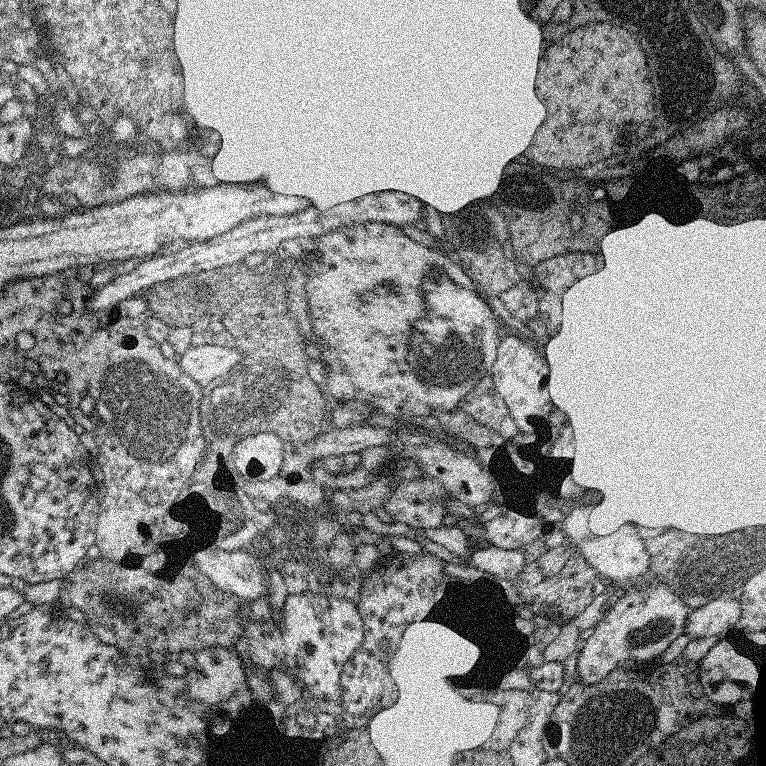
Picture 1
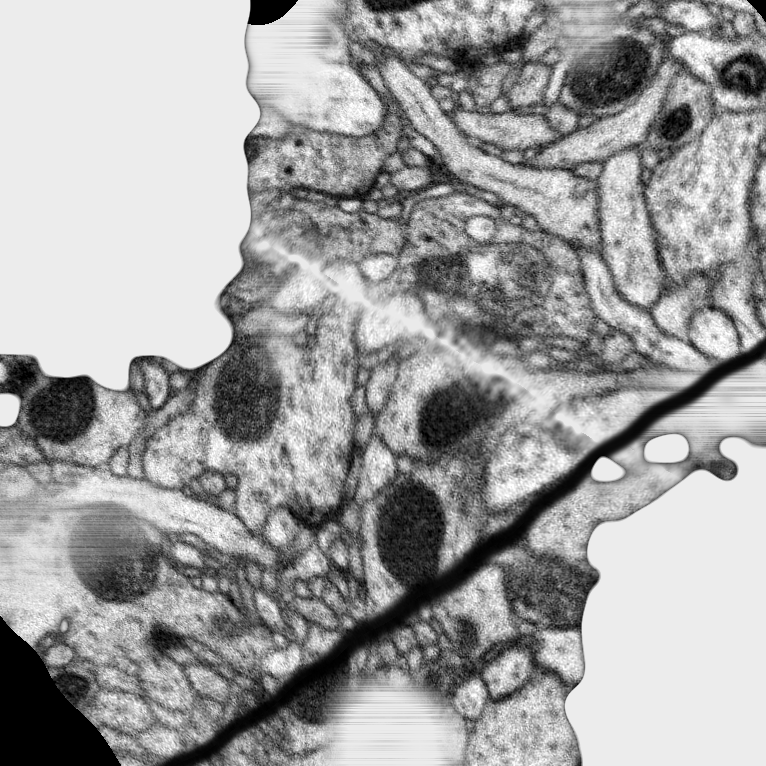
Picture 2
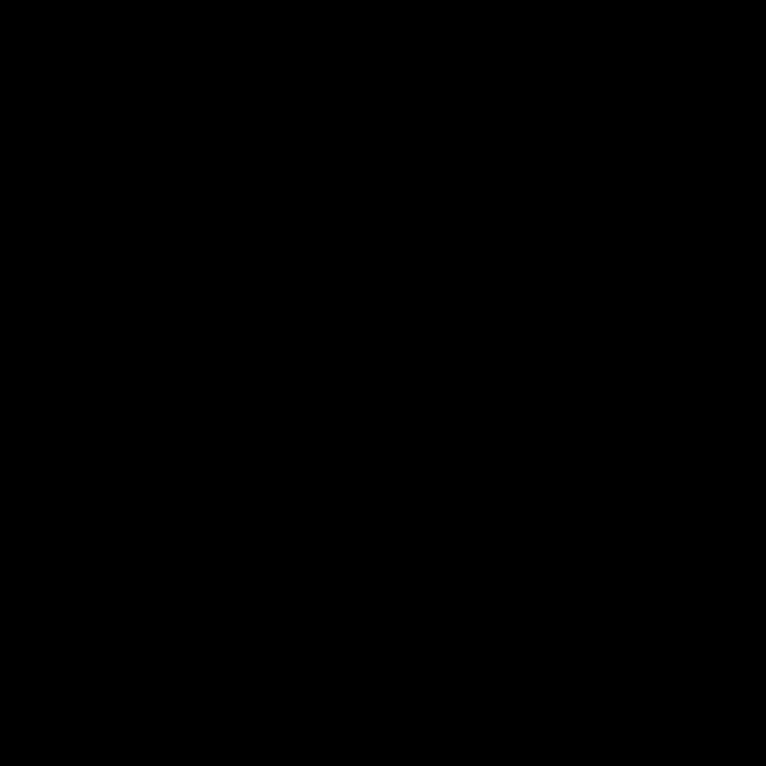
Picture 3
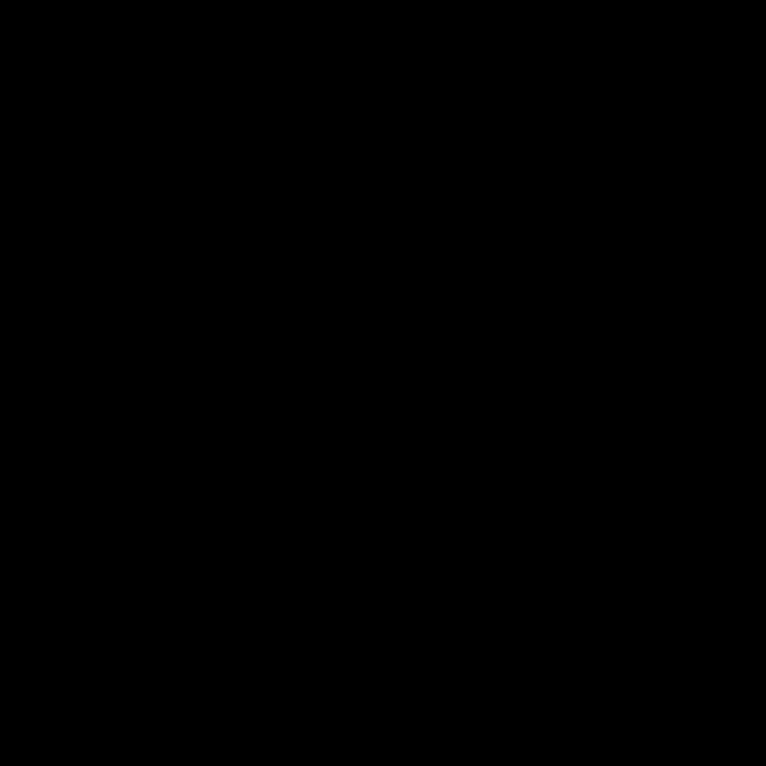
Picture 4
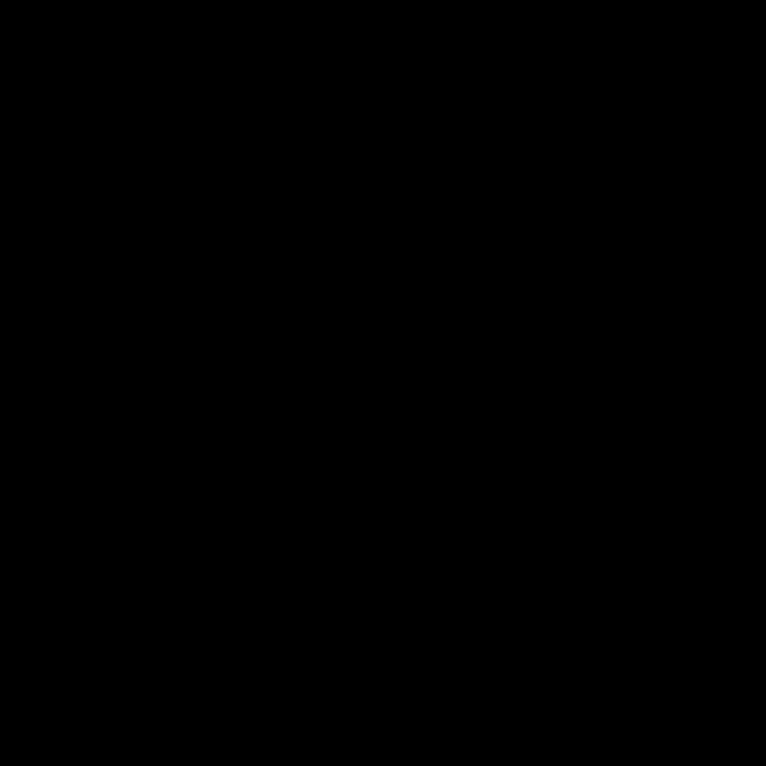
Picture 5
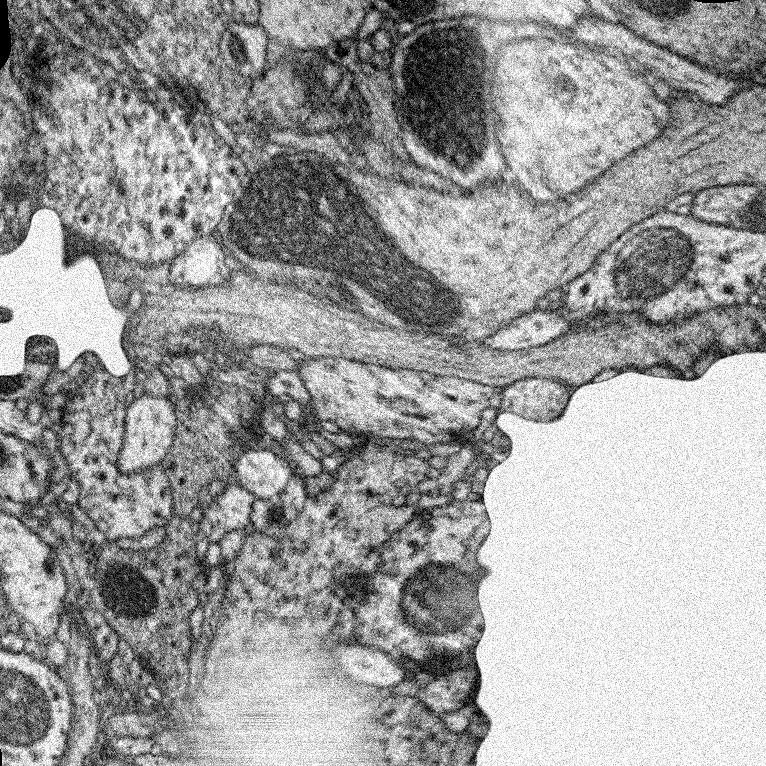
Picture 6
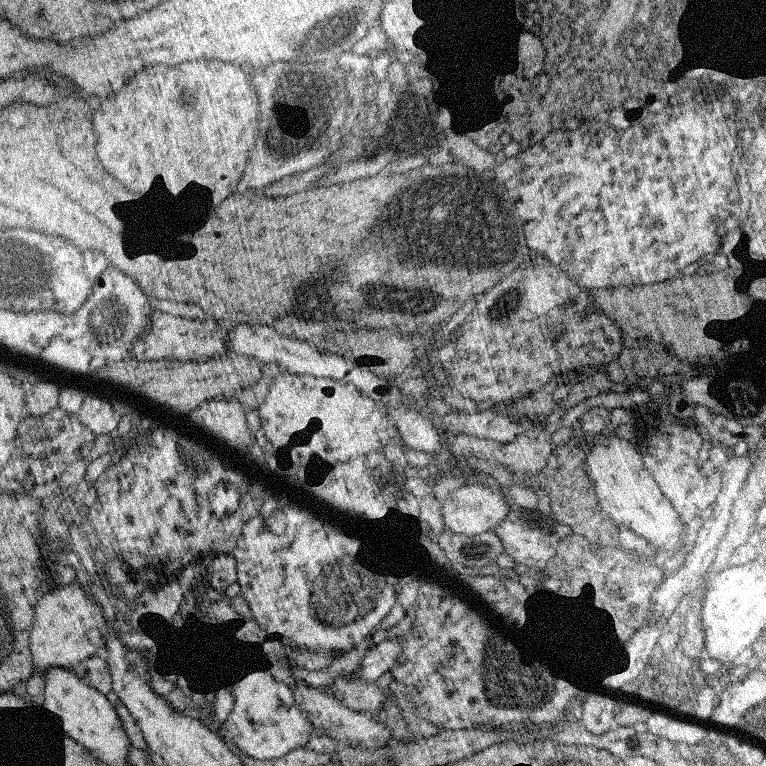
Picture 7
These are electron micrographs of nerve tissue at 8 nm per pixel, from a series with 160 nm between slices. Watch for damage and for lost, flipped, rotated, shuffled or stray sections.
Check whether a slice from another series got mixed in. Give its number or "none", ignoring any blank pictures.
2

